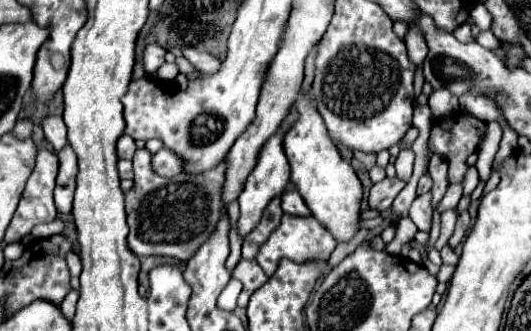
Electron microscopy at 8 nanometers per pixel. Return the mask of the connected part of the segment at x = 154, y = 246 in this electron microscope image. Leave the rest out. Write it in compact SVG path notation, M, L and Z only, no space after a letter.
M138 149L132 163L134 163L134 187L126 193L126 213L128 213L128 225L130 225L130 237L128 245L136 255L156 255L156 257L172 257L178 261L188 261L194 257L198 247L208 241L208 237L214 233L218 221L224 213L224 201L222 201L222 185L226 177L226 161L220 161L214 169L198 175L180 173L178 177L160 177L154 173L152 165L152 153L148 149Z

